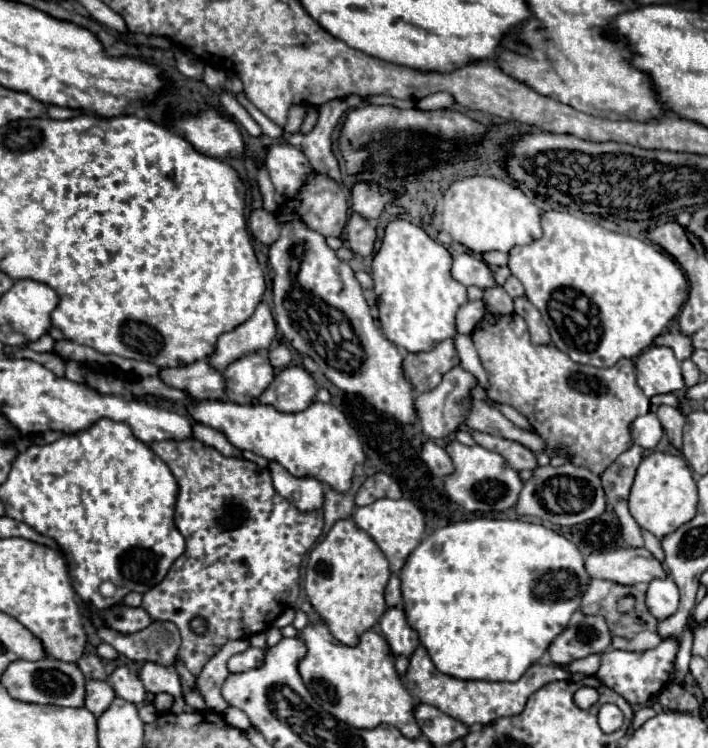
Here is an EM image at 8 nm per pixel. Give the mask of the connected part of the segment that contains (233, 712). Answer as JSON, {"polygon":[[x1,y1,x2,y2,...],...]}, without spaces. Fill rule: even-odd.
{"polygon":[[229,707,229,709,223,713,223,717,225,717,225,721,227,721,229,725,233,725,233,727,237,727,237,729,241,729,241,731,247,731,247,729,251,727,249,717,247,717,241,709]]}

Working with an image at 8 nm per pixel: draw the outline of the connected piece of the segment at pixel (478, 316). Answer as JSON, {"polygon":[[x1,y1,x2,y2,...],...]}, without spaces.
{"polygon":[[469,301,461,311,457,313,457,333,473,333,475,325,483,319,485,315,485,303,479,301]]}

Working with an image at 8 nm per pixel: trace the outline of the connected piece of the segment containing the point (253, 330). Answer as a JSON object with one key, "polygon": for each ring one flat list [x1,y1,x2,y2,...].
{"polygon":[[263,301,257,305,255,313,245,323,219,337,217,349,211,355,211,363,217,369,225,369,241,355,267,349,275,339,275,335,277,335,277,325,273,313,269,305]]}

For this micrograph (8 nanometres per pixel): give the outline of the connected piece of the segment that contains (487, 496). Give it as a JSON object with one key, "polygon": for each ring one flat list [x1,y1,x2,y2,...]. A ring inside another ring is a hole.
{"polygon":[[451,441,447,445,447,453,455,463,455,473,445,477,445,491,447,495,467,511,505,511,517,505,519,493,523,489,523,481,519,473,505,463,499,453,487,451,481,445,461,445,459,441]]}

